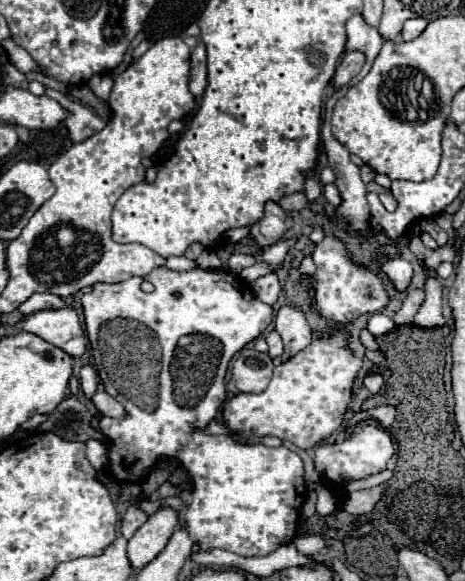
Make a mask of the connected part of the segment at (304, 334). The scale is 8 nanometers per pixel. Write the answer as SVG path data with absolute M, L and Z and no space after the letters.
M282 306L274 316L274 328L280 332L284 340L282 360L290 360L294 354L304 350L312 342L312 328L306 322L302 310L294 306Z

